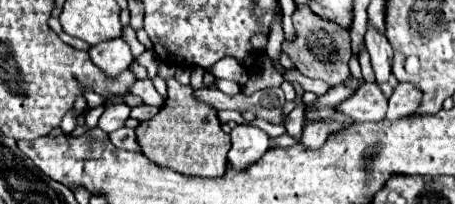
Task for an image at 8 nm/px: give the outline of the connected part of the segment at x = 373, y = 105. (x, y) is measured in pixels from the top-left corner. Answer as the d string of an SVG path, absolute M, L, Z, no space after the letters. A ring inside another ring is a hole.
M363 83L357 93L339 105L339 113L353 117L355 121L381 121L385 119L387 97L377 83Z

